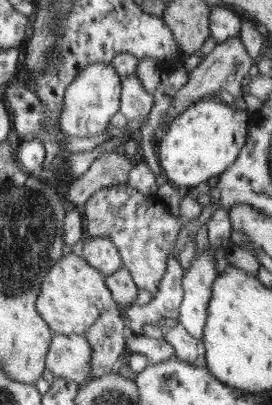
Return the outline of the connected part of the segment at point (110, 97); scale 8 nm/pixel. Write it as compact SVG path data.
M111 64L86 66L65 89L58 121L60 130L71 137L95 137L105 132L113 115L120 110L121 89L122 79Z

